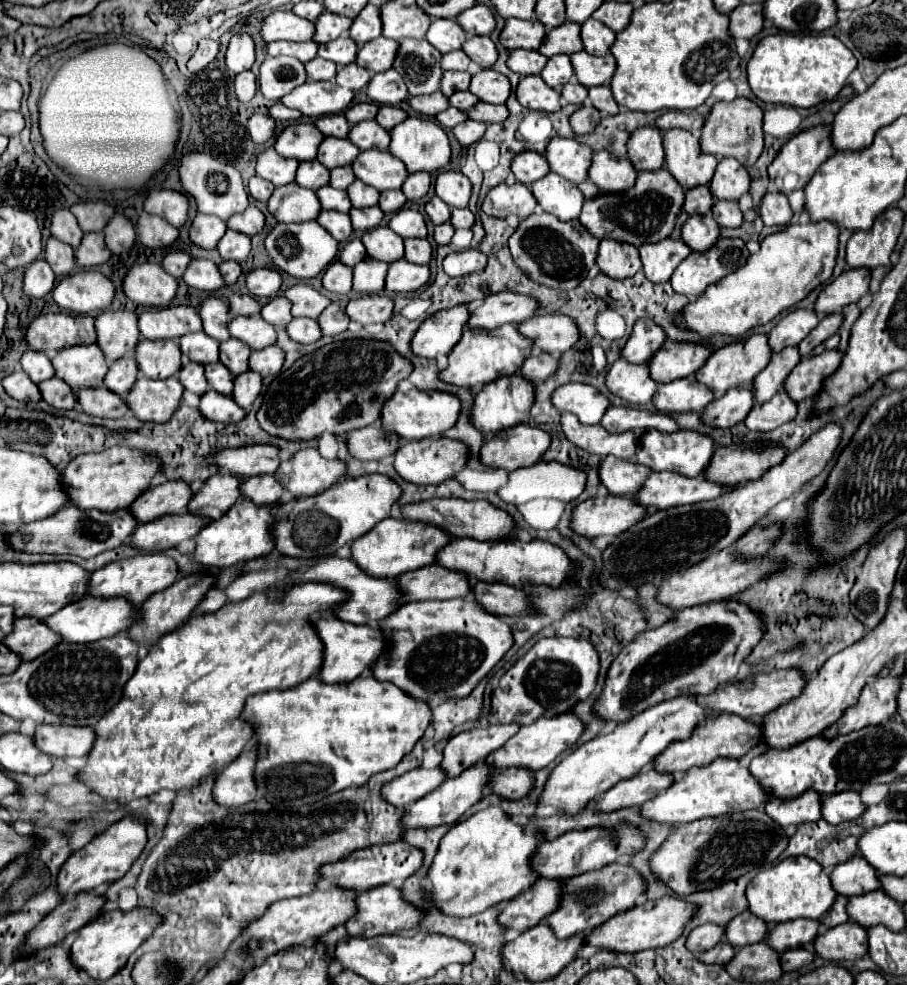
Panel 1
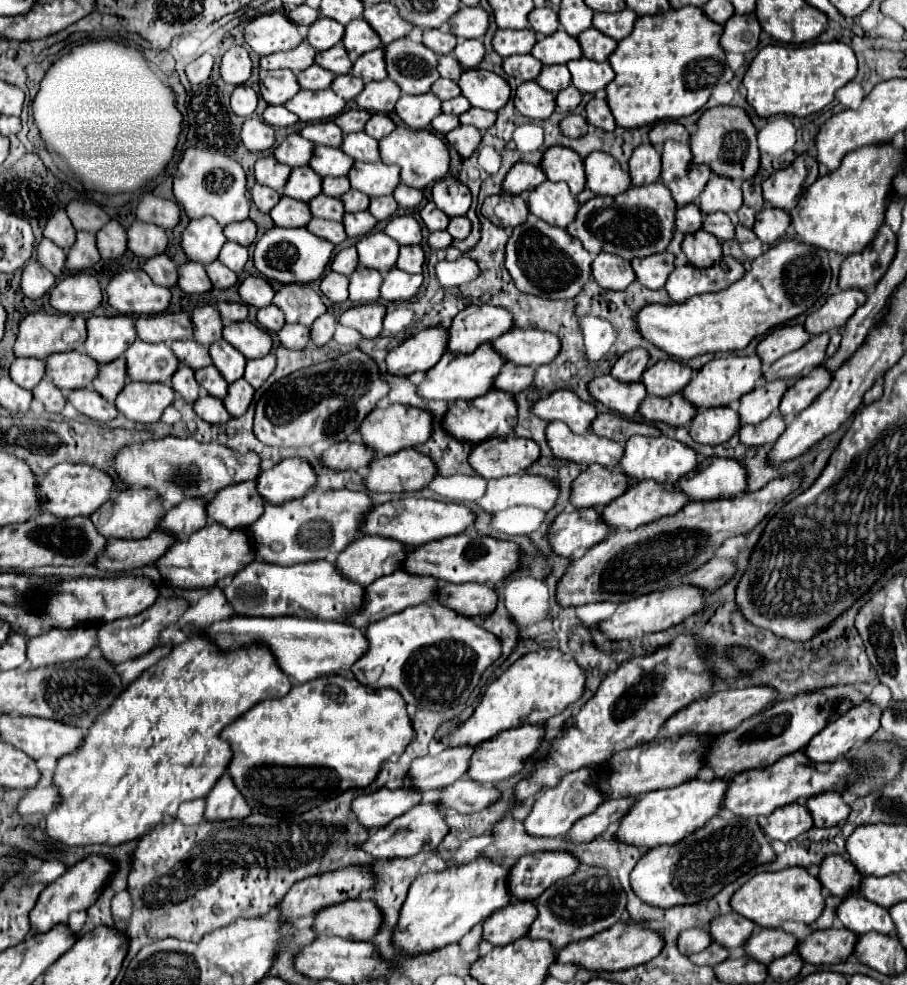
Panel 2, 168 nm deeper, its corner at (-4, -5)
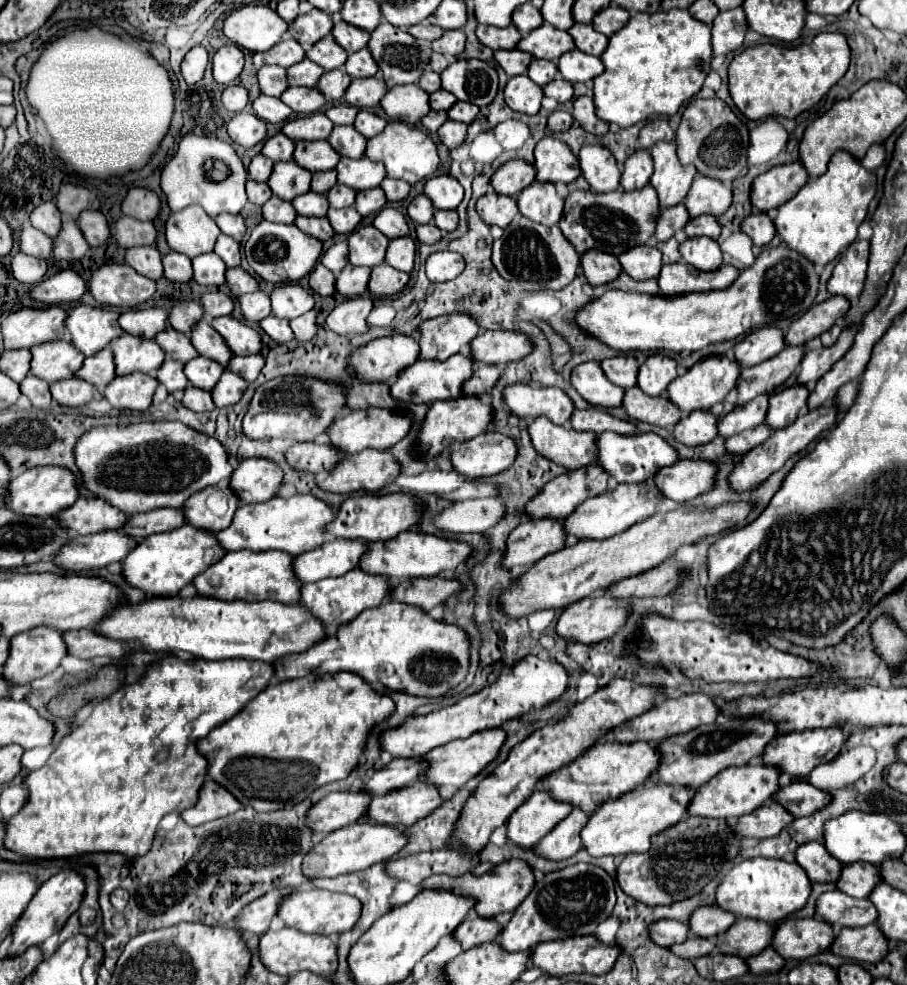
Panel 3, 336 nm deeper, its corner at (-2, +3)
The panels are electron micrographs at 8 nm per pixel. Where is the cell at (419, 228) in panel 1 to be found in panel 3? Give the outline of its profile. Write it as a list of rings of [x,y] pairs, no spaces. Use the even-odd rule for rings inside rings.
[[[383,208],[375,220],[373,220],[373,226],[379,228],[387,238],[401,238],[401,236],[407,236],[409,234],[409,226],[407,226],[407,220],[405,216],[395,210],[395,208]]]

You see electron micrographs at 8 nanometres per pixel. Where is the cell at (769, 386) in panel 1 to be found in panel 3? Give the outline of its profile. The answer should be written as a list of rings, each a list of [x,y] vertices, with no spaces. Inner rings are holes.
[[[759,394],[757,398],[749,400],[743,406],[735,406],[727,416],[719,422],[719,436],[729,438],[733,434],[739,434],[741,430],[749,430],[753,426],[759,426],[765,422],[765,414],[769,408],[769,394]]]

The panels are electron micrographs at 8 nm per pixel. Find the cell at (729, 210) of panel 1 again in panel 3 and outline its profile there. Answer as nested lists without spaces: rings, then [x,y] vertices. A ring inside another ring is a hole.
[[[701,214],[697,218],[691,218],[691,222],[685,226],[685,232],[687,232],[687,236],[709,236],[709,238],[717,240],[721,234],[721,224],[715,216]]]

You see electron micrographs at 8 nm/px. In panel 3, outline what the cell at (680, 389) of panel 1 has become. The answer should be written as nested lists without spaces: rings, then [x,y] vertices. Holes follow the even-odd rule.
[[[639,386],[629,388],[623,398],[623,408],[631,420],[649,422],[655,426],[675,426],[681,420],[681,410],[663,396],[649,396],[639,390]]]

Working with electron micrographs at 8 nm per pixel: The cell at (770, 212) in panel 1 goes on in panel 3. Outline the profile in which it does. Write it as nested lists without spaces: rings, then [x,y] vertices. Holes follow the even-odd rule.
[[[757,212],[751,214],[743,220],[743,228],[741,228],[757,246],[767,246],[773,236],[775,236],[775,224],[771,220],[771,216],[767,212]]]

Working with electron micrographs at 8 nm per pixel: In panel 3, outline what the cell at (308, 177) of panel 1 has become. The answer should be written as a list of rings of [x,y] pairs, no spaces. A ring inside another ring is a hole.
[[[277,162],[269,178],[273,194],[285,200],[293,200],[311,190],[311,172],[297,162]]]

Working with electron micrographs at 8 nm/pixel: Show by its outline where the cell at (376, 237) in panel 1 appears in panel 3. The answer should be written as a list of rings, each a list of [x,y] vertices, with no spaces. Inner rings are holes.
[[[359,226],[347,240],[349,262],[353,266],[379,266],[385,262],[385,252],[389,238],[381,234],[375,226]]]

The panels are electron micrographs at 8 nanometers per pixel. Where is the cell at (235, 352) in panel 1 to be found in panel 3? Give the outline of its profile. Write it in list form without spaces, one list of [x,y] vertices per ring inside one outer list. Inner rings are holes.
[[[201,320],[193,328],[191,342],[201,356],[207,356],[207,358],[219,362],[223,368],[229,366],[231,358],[235,356],[233,350],[229,350],[229,344],[221,338],[221,334],[217,334],[217,330],[213,330],[213,326],[207,320]]]

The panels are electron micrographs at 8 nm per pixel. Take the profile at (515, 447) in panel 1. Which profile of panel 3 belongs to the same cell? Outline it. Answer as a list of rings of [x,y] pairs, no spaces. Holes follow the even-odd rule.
[[[485,432],[461,442],[459,450],[451,454],[453,468],[467,478],[495,476],[509,468],[517,458],[517,444],[513,438],[499,432]]]

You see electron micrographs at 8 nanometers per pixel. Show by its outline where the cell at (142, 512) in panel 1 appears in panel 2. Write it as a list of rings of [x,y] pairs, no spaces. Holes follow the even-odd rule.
[[[125,490],[117,492],[109,498],[107,504],[103,504],[95,514],[91,514],[91,520],[95,528],[99,528],[99,534],[103,534],[107,540],[111,538],[125,538],[125,540],[135,540],[135,538],[145,538],[149,536],[151,530],[159,524],[159,518],[163,516],[161,510],[161,500],[155,498],[155,490]]]

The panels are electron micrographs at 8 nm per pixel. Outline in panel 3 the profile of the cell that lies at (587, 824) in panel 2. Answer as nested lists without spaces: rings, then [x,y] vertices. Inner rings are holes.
[[[575,808],[535,846],[535,852],[549,860],[571,858],[577,850],[581,850],[581,826],[585,826],[585,822],[589,822],[589,814]]]

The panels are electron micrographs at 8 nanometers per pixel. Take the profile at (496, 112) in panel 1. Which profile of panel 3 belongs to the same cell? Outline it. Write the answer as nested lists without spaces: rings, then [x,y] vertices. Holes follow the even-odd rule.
[[[457,102],[447,114],[449,114],[451,120],[461,120],[461,122],[471,124],[477,118],[477,112],[479,112],[479,108],[475,104],[471,104],[471,102]]]

